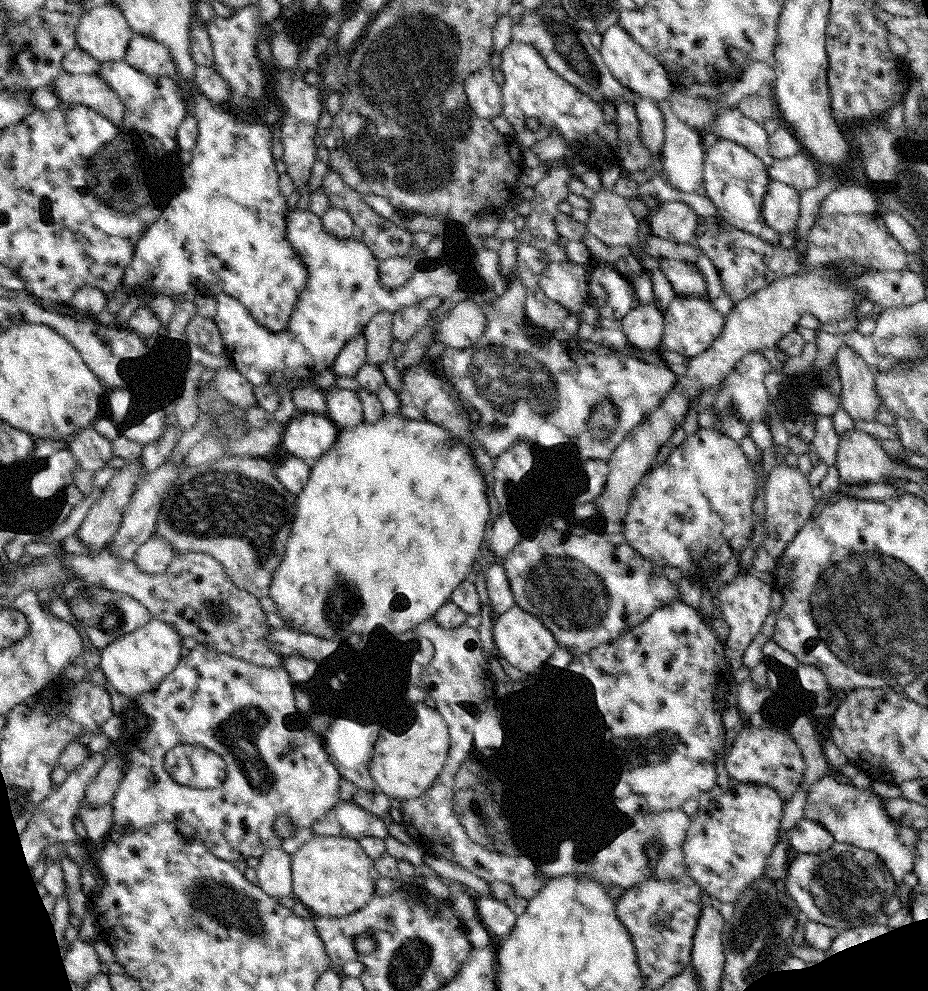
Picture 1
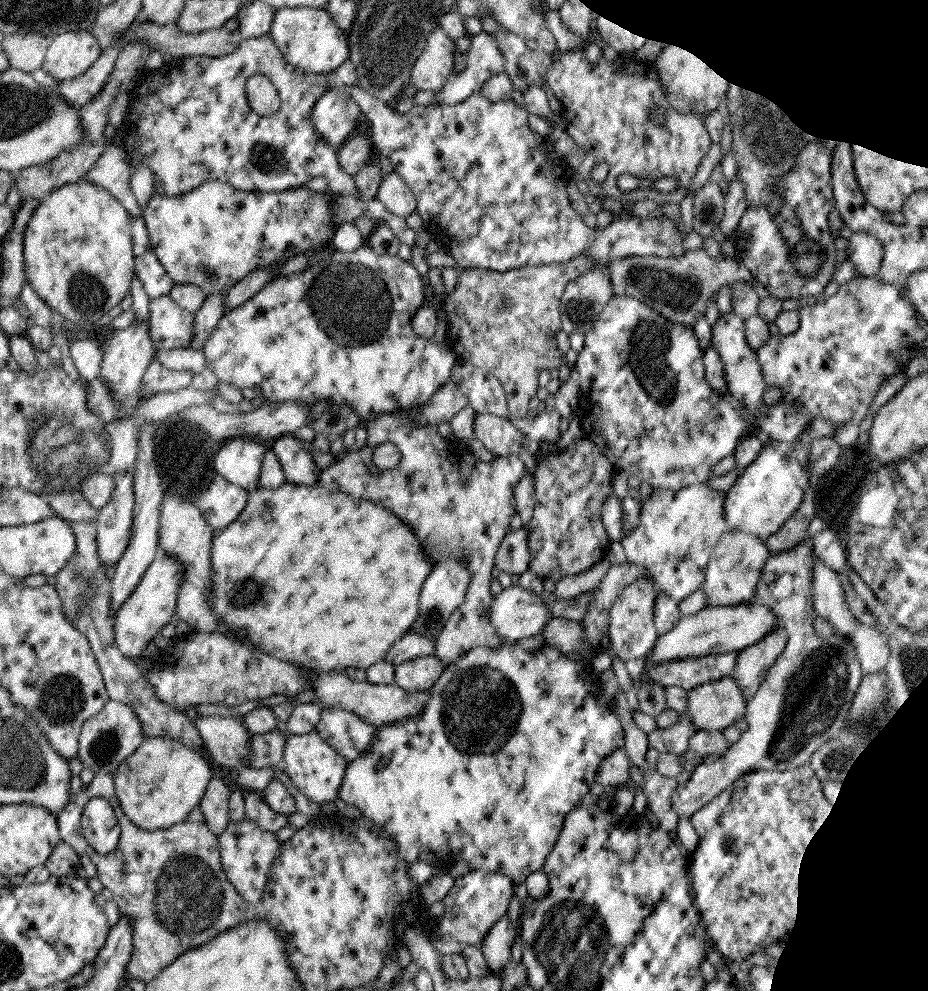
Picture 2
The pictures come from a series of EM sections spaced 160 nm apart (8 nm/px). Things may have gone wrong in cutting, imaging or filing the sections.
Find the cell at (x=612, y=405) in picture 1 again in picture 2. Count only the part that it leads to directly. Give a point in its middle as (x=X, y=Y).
(x=464, y=517)

